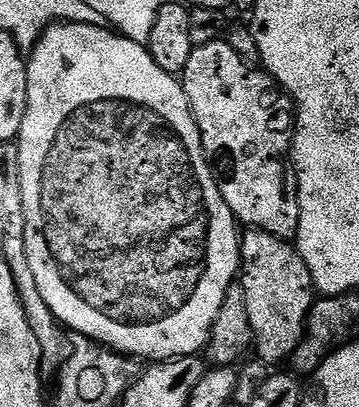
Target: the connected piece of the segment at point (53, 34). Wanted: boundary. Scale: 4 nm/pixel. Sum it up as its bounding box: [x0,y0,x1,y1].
[22,22,240,363]

